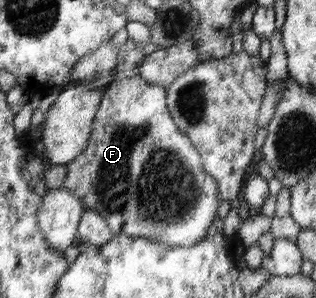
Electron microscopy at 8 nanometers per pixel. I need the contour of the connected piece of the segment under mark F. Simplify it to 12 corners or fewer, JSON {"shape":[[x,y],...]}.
{"shape":[[107,86],[62,188],[114,235],[204,240],[220,202],[168,90]]}

